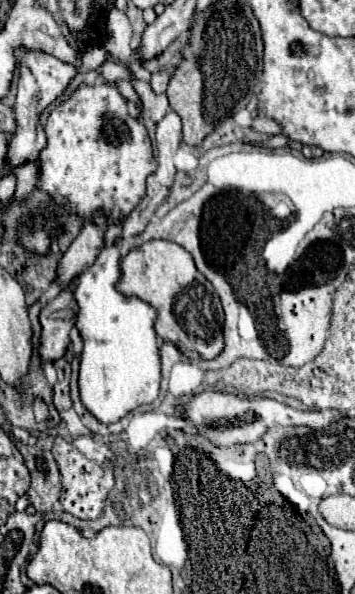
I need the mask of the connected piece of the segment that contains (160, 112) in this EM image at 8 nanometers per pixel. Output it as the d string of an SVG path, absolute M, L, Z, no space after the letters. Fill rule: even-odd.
M133 79L131 83L134 86L134 90L136 90L136 94L138 94L138 98L140 98L140 102L142 102L140 112L138 112L140 114L138 120L142 120L142 122L144 120L160 122L166 116L166 112L170 110L166 94L156 94L150 88L148 82L140 82L138 79Z

